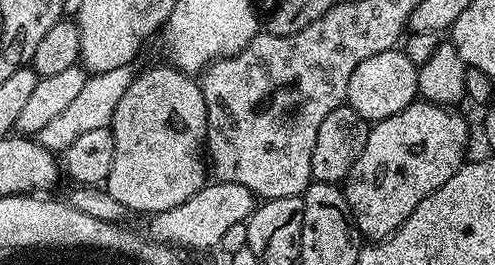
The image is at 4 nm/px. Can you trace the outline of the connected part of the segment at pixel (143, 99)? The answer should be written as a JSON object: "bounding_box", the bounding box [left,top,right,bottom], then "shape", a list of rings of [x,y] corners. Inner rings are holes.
{"bounding_box":[104,64,208,213],"shape":[[[163,64],[135,76],[128,93],[120,97],[109,126],[114,133],[114,156],[104,186],[130,213],[176,209],[208,182],[204,158],[206,110],[201,84],[177,67]]]}

